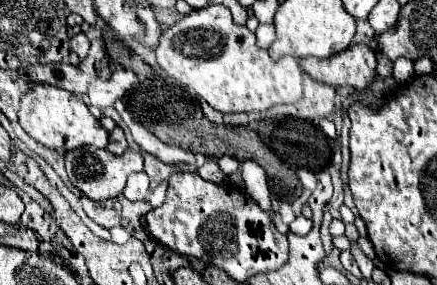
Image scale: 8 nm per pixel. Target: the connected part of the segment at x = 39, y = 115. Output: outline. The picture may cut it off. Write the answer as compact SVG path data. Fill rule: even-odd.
M37 85L35 89L27 91L21 97L19 125L37 143L41 143L49 149L55 149L59 153L65 153L65 151L81 147L81 145L105 147L107 139L109 139L109 133L89 113L87 105L81 99L77 99L73 93L67 93L67 91L53 87L53 85Z

